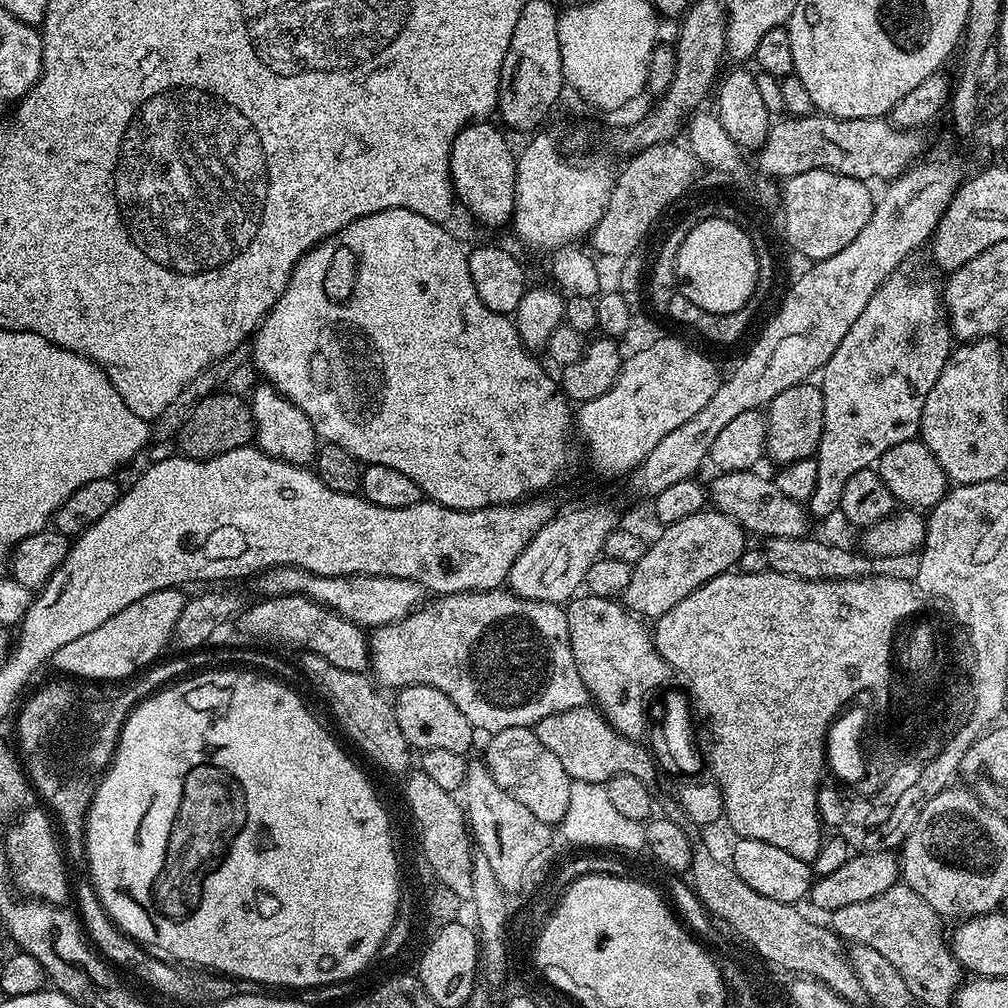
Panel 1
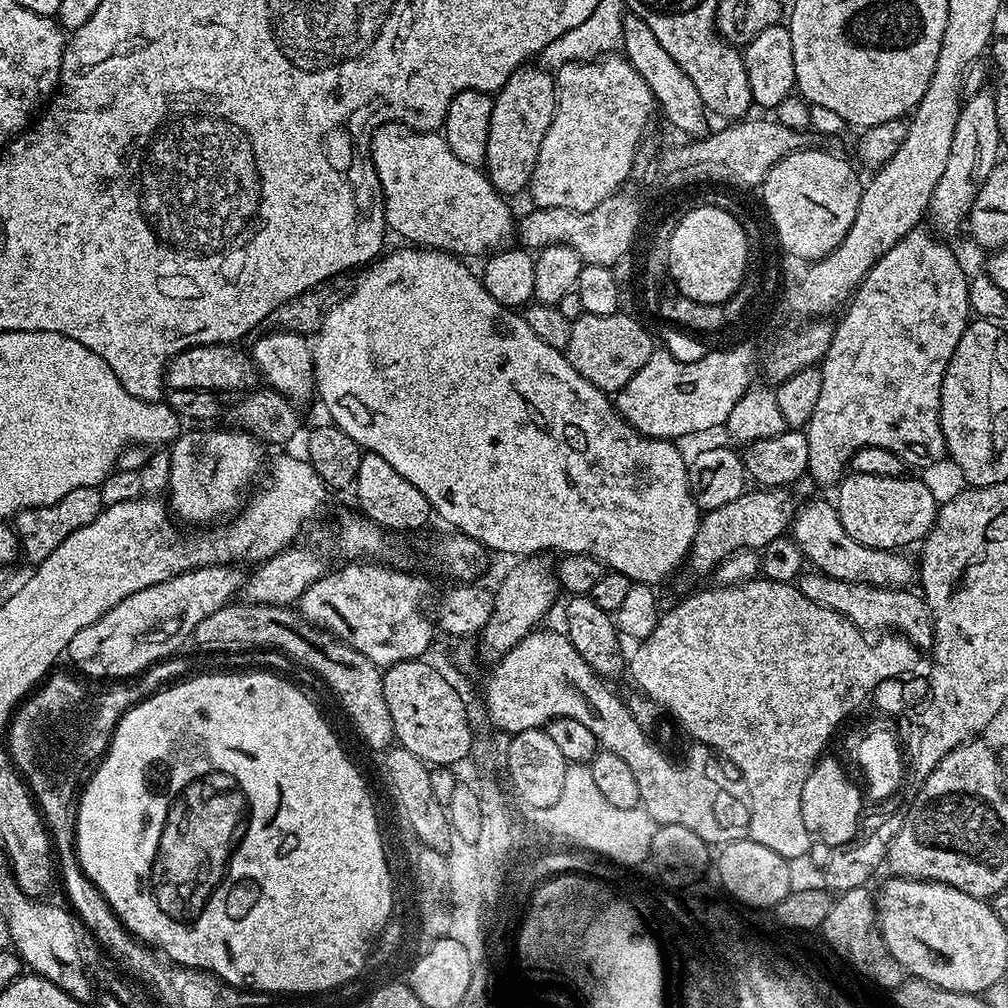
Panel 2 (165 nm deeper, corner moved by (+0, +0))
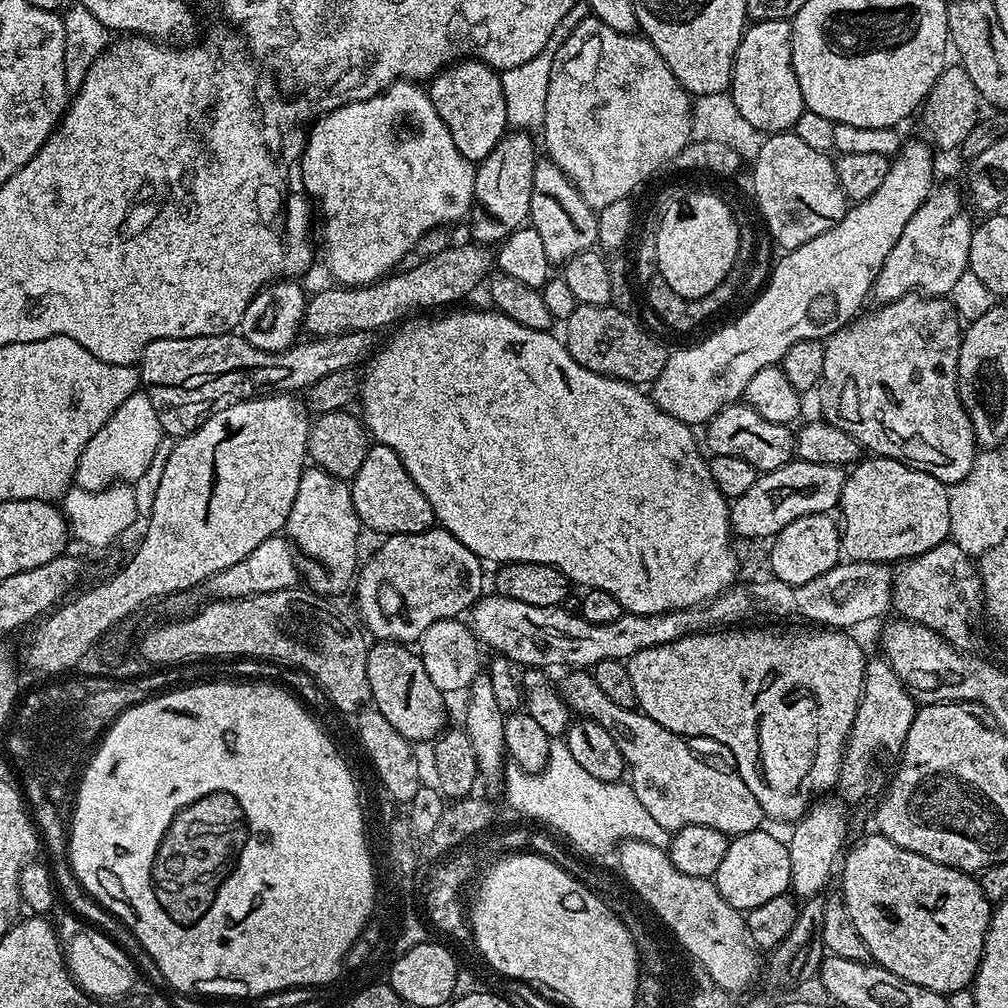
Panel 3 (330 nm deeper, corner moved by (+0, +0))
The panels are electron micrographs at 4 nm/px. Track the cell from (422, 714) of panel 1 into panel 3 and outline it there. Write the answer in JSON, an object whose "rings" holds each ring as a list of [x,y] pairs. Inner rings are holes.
{"rings":[[[391,642],[373,643],[366,658],[366,678],[370,678],[371,703],[402,738],[409,742],[432,742],[445,731],[449,723],[445,693],[430,682],[430,674],[426,674],[419,655],[411,647]]]}

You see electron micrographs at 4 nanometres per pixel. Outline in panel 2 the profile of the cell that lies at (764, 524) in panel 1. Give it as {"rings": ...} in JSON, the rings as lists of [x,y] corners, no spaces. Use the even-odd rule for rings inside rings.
{"rings":[[[831,499],[808,500],[799,505],[790,525],[790,535],[796,545],[802,550],[805,561],[817,572],[824,572],[827,576],[858,582],[859,584],[873,584],[879,588],[908,588],[917,579],[918,568],[904,557],[900,550],[887,548],[871,548],[862,546],[862,542],[854,542],[850,534],[846,534],[846,526],[842,526],[842,518],[838,518],[838,510]]]}

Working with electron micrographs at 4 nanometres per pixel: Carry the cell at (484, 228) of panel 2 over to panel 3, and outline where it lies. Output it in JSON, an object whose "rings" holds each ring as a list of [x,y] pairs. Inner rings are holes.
{"rings":[[[397,80],[395,84],[389,86],[387,92],[379,92],[369,100],[344,104],[341,108],[335,108],[333,112],[319,117],[313,124],[316,125],[308,132],[308,145],[305,146],[304,157],[300,160],[300,172],[304,175],[303,191],[313,201],[316,199],[320,203],[320,212],[324,215],[324,264],[328,267],[329,274],[336,279],[333,281],[337,285],[367,286],[385,279],[428,230],[432,227],[452,226],[455,220],[462,219],[464,215],[465,219],[473,211],[476,194],[473,161],[458,154],[458,146],[454,146],[454,138],[450,138],[450,130],[446,130],[442,118],[438,118],[438,110],[434,110],[431,98],[419,83]]]}

